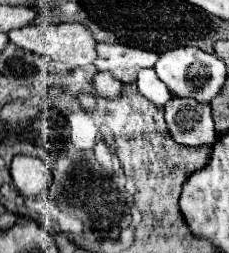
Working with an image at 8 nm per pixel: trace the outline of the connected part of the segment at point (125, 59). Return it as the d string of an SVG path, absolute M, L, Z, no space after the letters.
M98 43L96 45L98 59L94 65L98 71L112 73L120 83L132 83L136 79L138 69L142 67L154 67L158 61L158 55L152 51L142 51L128 45L110 45L110 43Z

